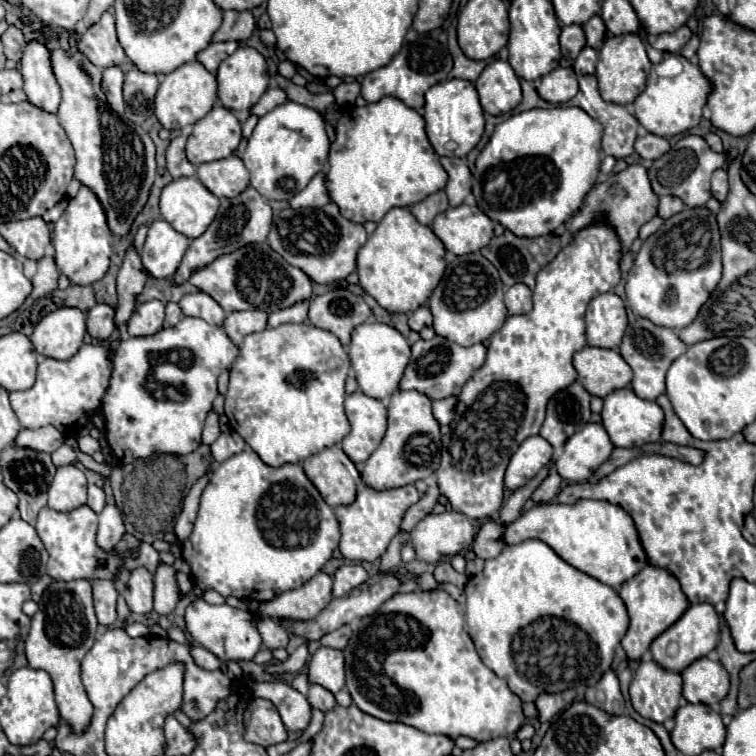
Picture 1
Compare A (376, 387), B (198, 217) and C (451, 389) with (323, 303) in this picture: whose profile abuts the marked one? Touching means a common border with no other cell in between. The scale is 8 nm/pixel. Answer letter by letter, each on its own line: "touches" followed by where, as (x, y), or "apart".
A: touches (361, 324)
B: apart
C: apart

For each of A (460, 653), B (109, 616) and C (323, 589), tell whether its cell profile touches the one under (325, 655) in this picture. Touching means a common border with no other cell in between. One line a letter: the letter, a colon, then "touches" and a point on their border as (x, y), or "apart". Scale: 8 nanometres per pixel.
A: touches (343, 669)
B: apart
C: apart

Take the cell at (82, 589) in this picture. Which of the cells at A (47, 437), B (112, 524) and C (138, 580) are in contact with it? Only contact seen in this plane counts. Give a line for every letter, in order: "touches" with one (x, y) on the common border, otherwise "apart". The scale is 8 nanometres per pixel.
A: apart
B: apart
C: apart

